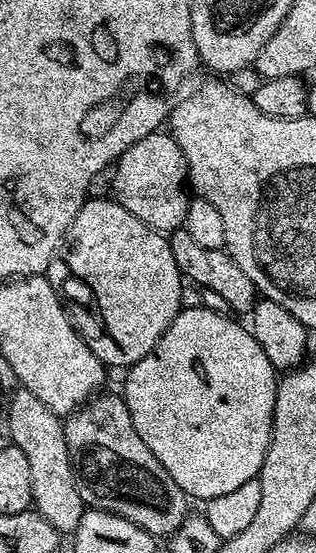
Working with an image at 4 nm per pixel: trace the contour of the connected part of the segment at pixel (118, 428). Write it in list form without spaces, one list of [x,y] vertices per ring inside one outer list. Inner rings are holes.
[[[101,395],[84,402],[64,423],[70,461],[86,494],[85,506],[124,517],[149,535],[169,537],[187,519],[188,497],[152,457],[152,449],[140,441],[125,398]]]

